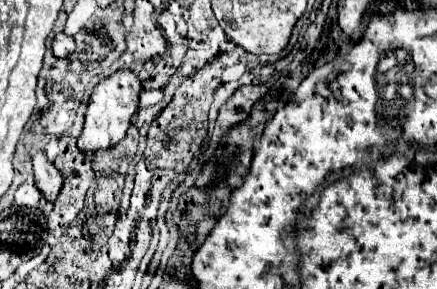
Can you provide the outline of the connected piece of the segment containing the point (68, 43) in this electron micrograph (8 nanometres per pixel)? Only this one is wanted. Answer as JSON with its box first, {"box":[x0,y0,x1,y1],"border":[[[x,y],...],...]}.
{"box":[52,32,74,58],"border":[[[64,32],[56,34],[54,40],[52,40],[52,52],[58,58],[66,58],[68,54],[74,52],[74,38],[72,36],[66,36]]]}

